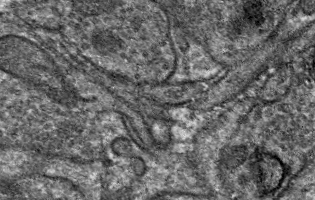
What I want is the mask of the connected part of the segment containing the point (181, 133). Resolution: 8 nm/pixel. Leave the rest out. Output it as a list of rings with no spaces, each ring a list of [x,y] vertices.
[[[189,103],[166,106],[171,138],[165,148],[171,153],[191,156],[197,134],[217,120],[226,109],[226,104],[216,105],[206,111],[194,109]]]

